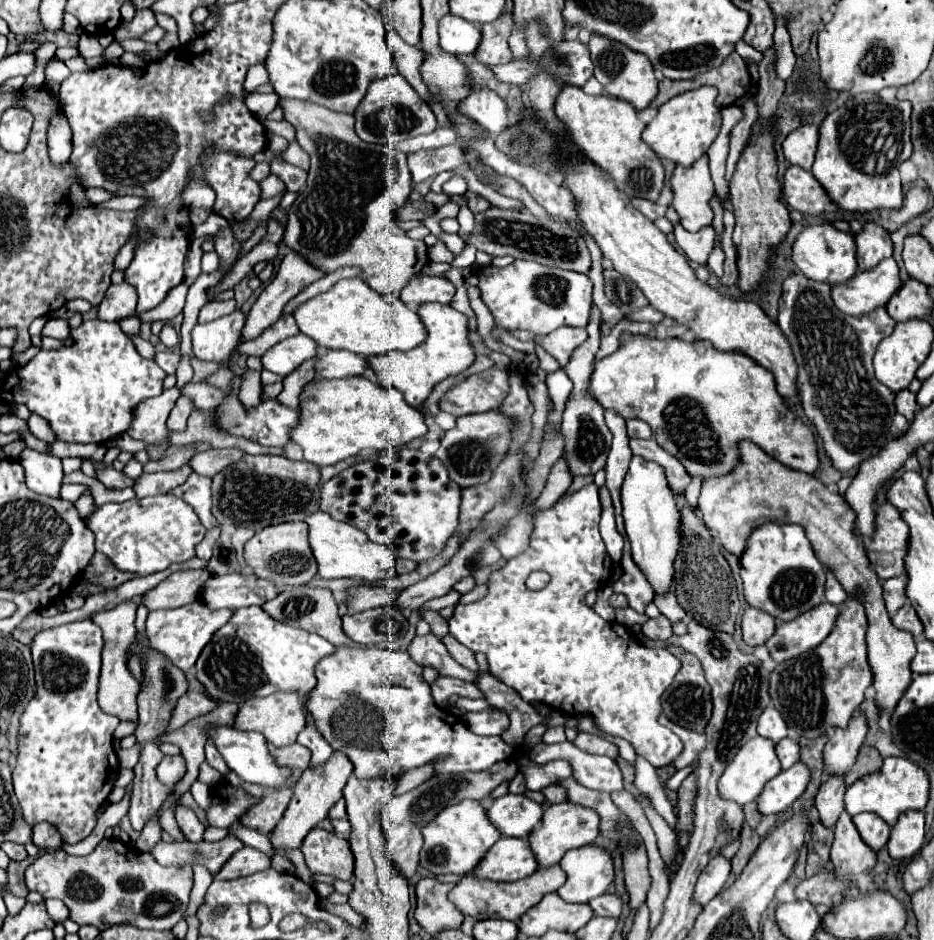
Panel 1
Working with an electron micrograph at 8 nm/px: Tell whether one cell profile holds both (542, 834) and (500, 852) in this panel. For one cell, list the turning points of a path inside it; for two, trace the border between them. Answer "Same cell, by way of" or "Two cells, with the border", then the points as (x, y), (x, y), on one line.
Two cells, with the border (528, 838), (529, 845), (531, 846), (534, 856), (536, 856), (536, 860), (537, 863), (539, 863), (539, 867)

